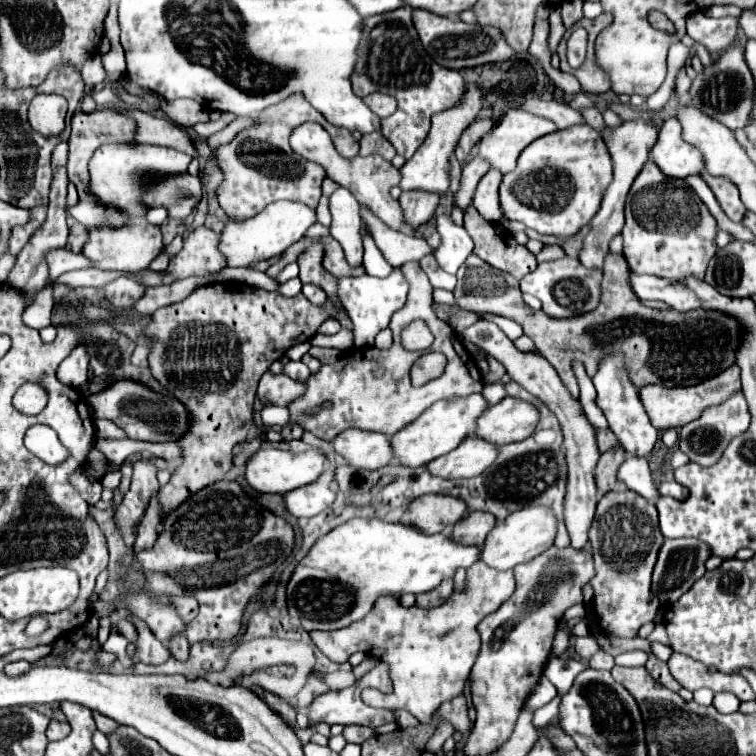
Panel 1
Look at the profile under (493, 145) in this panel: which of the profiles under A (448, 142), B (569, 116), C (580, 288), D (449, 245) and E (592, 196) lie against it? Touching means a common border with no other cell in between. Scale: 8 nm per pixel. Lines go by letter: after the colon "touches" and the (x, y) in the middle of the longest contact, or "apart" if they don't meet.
A: apart
B: touches (540, 115)
C: apart
D: apart
E: touches (524, 149)

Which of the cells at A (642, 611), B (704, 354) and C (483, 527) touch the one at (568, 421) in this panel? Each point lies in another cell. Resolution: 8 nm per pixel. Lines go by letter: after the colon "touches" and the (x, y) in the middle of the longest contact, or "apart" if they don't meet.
A: touches (591, 521)
B: touches (557, 373)
C: apart

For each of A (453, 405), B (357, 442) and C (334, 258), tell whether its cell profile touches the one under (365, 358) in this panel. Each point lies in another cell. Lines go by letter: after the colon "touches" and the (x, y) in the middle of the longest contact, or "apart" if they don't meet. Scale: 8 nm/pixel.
A: touches (432, 405)
B: touches (363, 430)
C: apart

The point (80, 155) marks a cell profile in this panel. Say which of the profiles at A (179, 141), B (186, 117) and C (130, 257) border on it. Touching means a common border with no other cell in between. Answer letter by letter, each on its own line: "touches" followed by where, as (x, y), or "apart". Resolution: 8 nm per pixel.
A: touches (132, 120)
B: apart
C: touches (92, 155)

